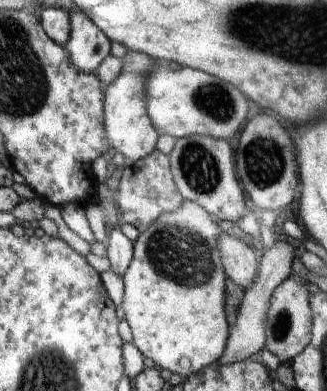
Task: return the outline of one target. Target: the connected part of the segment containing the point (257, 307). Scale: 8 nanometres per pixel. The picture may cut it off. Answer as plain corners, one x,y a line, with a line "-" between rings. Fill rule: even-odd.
276,242
271,249
263,250
255,283
242,297
235,325
230,329
229,346
225,347
224,354
217,362
219,365
234,364
262,353
265,348
265,324
272,295
280,283
291,277
291,262
295,257
293,247
287,242

